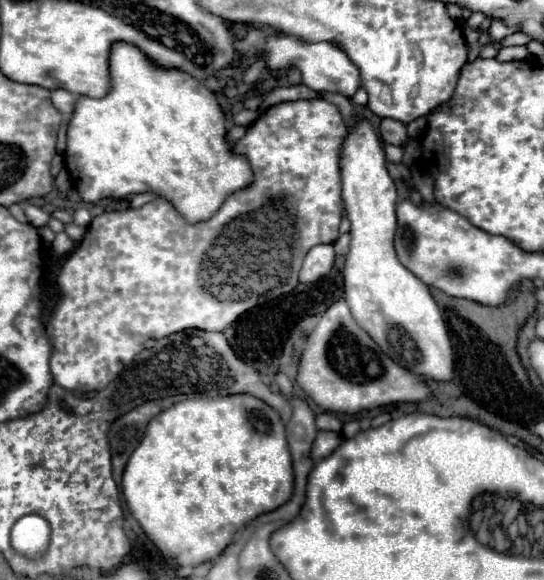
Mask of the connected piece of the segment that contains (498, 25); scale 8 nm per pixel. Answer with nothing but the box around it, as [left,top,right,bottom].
[488,19,520,41]

